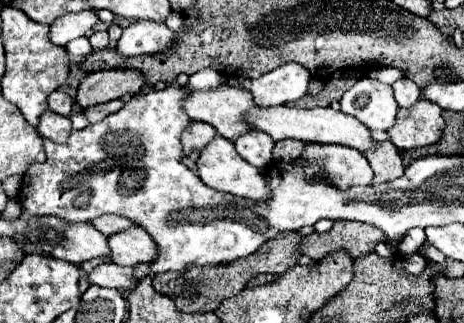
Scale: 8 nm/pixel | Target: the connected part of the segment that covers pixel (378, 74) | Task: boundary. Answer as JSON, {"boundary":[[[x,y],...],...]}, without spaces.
{"boundary":[[[371,68],[369,76],[375,80],[381,80],[383,84],[393,84],[403,78],[403,74],[397,68]]]}

